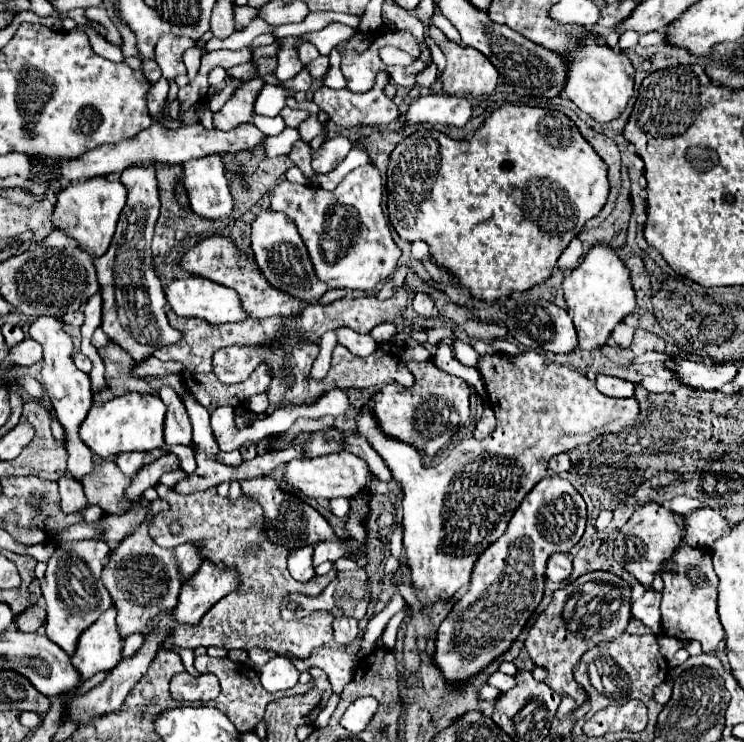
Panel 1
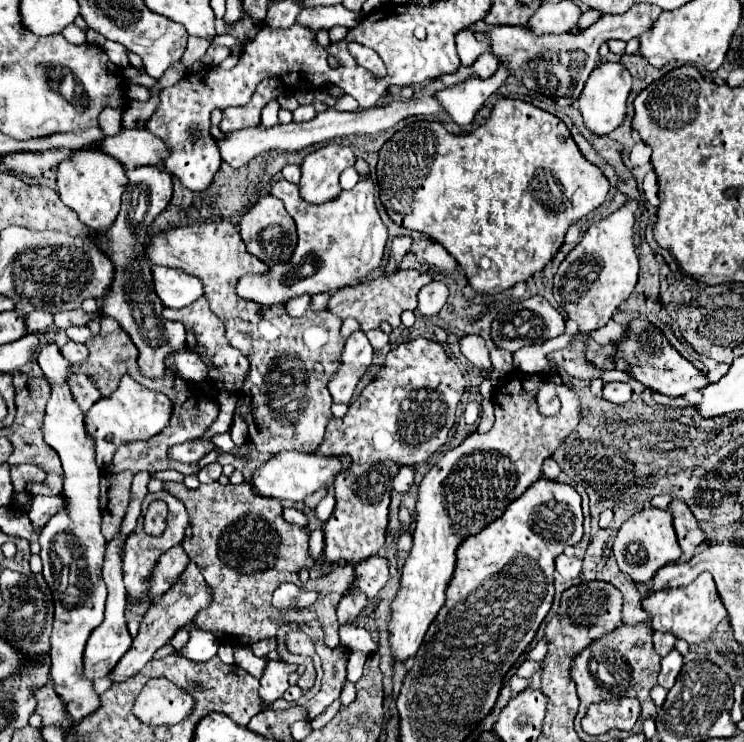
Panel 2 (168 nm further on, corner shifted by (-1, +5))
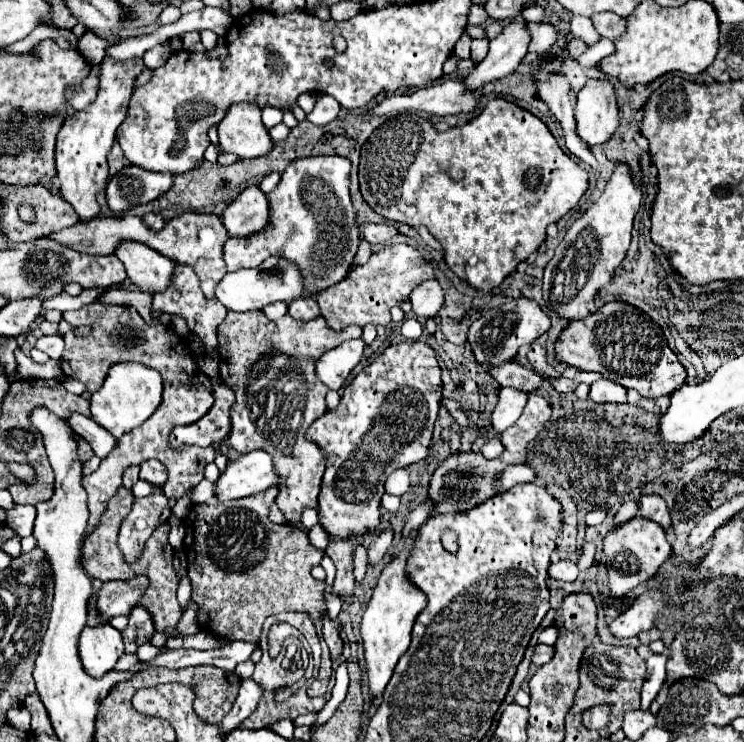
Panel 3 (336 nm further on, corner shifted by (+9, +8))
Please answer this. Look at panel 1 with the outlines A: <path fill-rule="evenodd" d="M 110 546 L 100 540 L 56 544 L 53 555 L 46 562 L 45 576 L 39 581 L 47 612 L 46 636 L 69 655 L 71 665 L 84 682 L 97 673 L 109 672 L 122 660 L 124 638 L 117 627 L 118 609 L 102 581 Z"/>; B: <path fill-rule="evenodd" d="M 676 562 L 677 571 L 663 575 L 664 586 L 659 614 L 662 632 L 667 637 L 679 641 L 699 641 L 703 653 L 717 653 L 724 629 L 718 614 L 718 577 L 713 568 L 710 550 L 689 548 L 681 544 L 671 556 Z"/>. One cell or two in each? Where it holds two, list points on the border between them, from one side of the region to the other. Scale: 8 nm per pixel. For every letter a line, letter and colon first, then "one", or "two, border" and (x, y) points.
A: two, border (113, 606), (111, 605), (107, 608), (79, 636), (76, 649), (71, 658)
B: one

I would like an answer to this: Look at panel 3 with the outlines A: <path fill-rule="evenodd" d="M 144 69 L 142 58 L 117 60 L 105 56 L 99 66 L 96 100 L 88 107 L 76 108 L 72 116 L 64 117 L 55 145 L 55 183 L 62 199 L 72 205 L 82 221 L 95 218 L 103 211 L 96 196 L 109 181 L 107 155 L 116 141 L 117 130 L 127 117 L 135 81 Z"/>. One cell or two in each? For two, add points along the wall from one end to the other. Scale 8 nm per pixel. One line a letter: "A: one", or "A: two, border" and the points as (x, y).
A: one

